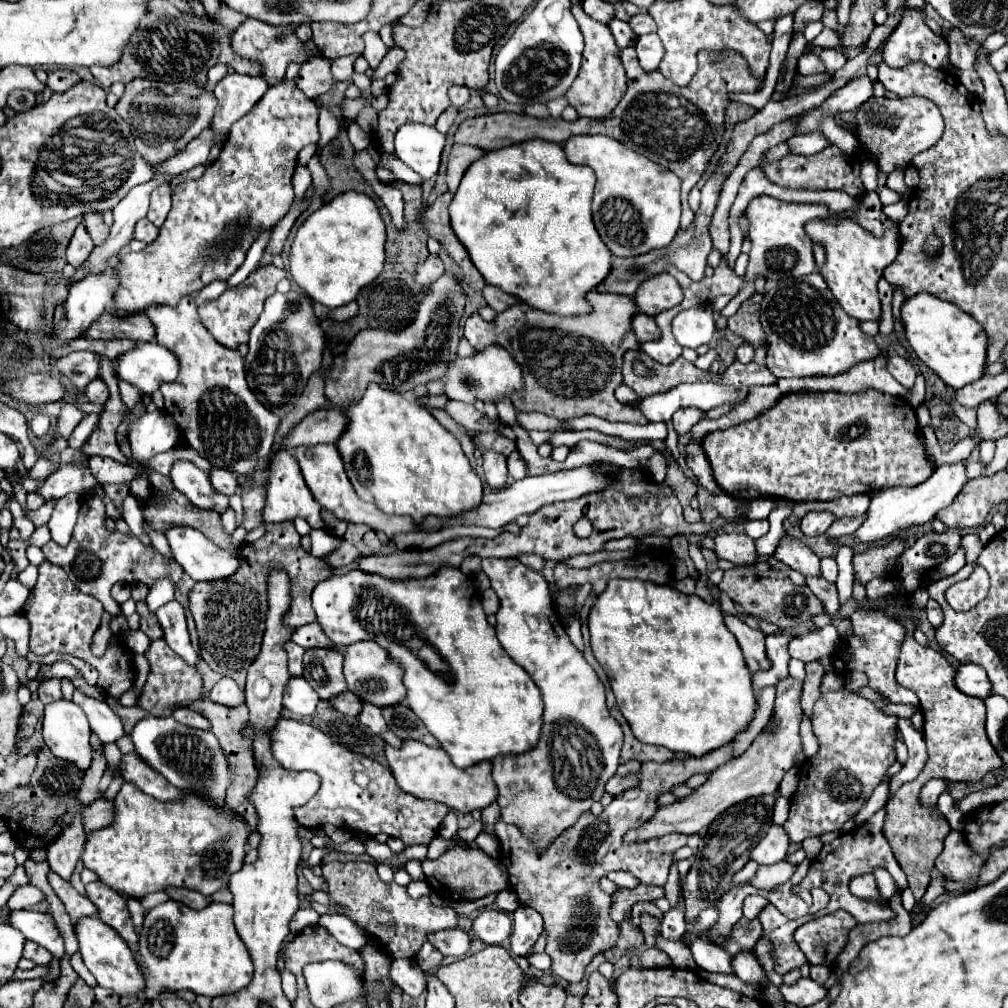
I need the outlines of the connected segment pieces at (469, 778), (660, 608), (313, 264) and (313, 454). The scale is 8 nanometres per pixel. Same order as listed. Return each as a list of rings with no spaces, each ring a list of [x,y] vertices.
[[[405,740],[403,748],[385,748],[387,762],[393,770],[393,778],[397,786],[423,800],[435,800],[445,804],[449,810],[471,814],[473,810],[483,810],[497,800],[497,788],[491,778],[491,762],[475,764],[473,768],[457,768],[451,758],[441,748],[429,748],[425,744],[417,744],[415,740]]]
[[[611,580],[591,608],[589,632],[593,656],[605,670],[617,706],[637,740],[699,758],[733,742],[755,718],[759,702],[753,692],[751,672],[737,640],[725,628],[717,604],[707,604],[695,594],[681,594],[671,586],[643,580]]]
[[[345,192],[321,206],[297,230],[289,252],[293,282],[313,300],[327,308],[353,302],[361,288],[375,282],[385,260],[385,224],[375,202],[359,192]]]
[[[317,444],[317,446],[297,446],[297,450],[293,452],[293,456],[297,458],[299,466],[301,466],[301,472],[305,476],[305,482],[311,490],[311,494],[315,496],[315,500],[327,508],[329,512],[333,512],[337,518],[345,520],[345,522],[351,522],[351,524],[365,524],[369,526],[371,530],[379,530],[379,532],[385,532],[389,538],[393,534],[399,534],[399,532],[415,532],[419,530],[417,526],[413,526],[413,522],[407,518],[407,516],[395,516],[395,518],[389,518],[385,516],[381,510],[377,510],[377,506],[373,504],[365,504],[363,500],[357,498],[347,474],[345,474],[345,468],[343,468],[343,460],[341,460],[341,454],[337,450],[335,444]]]

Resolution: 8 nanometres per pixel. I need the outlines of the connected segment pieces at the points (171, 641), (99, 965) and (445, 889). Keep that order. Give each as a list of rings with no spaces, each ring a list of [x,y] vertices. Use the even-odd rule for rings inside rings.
[[[177,600],[167,602],[157,610],[157,618],[161,622],[161,628],[165,632],[165,642],[173,652],[177,652],[189,666],[197,666],[197,652],[193,650],[189,642],[189,632],[187,632],[187,622],[185,622],[185,612]]]
[[[97,916],[81,920],[81,924],[75,926],[75,932],[79,938],[79,952],[83,956],[83,962],[89,968],[89,972],[95,976],[97,984],[113,990],[117,996],[141,998],[141,992],[145,990],[145,976],[133,956],[133,952],[125,944],[125,940],[121,940],[121,936],[117,936],[117,932],[113,932]]]
[[[463,844],[451,846],[437,860],[423,860],[423,872],[425,872],[427,884],[433,888],[433,892],[449,902],[477,900],[487,894],[509,888],[509,876],[505,872],[505,868],[501,868],[499,860],[487,856],[485,852],[481,852],[477,848],[463,848]]]

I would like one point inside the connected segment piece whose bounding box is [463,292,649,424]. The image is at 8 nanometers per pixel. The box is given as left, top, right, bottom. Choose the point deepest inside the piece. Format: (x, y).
(571, 366)

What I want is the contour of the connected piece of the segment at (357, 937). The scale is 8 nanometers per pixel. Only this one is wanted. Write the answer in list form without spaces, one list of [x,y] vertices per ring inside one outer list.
[[[323,914],[319,924],[323,928],[327,928],[329,934],[333,934],[347,948],[353,948],[353,950],[359,952],[367,944],[365,934],[347,916],[341,916],[341,914]]]

